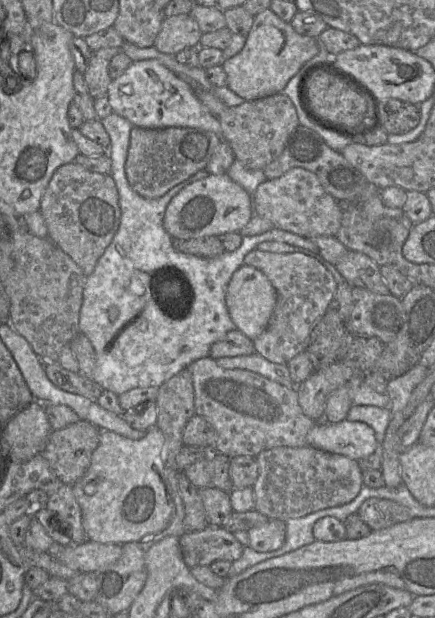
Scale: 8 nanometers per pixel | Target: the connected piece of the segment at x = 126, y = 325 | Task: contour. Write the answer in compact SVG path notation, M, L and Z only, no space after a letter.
M112 112L109 116L100 120L103 124L106 132L110 137L110 146L108 148L108 155L111 159L111 176L115 181L118 193L119 193L119 202L120 202L120 225L115 233L111 243L106 248L103 255L97 261L97 264L93 270L93 272L87 276L84 289L83 289L83 302L80 309L79 316L79 331L84 334L92 343L92 346L95 350L96 362L95 367L92 374L92 380L96 383L100 390L109 390L115 393L116 395L121 395L131 389L139 388L139 387L157 387L159 388L164 382L171 379L173 376L177 375L180 371L186 368L190 363L195 360L198 360L203 357L209 356L209 351L213 343L221 339L227 332L237 329L235 324L233 323L227 306L226 306L226 291L228 283L233 275L233 273L243 264L244 257L252 250L257 249L257 246L265 241L276 241L283 242L292 246L302 247L309 249L312 252L319 253L318 246L316 243L308 239L306 237L294 234L289 231L280 230L273 228L267 232L264 232L259 235L253 236L244 236L242 238L241 246L232 251L225 251L219 256L214 258L201 258L195 255L186 254L176 250L173 246L172 237L165 230L163 225L163 218L165 215L166 208L171 201L171 199L177 195L183 188L187 185L206 178L210 175L207 170L200 170L185 181L179 183L170 189L166 194L159 198L149 199L144 198L138 195L129 185L126 174L125 174L125 161L128 153L129 142L130 142L130 132L133 125L124 117Z

